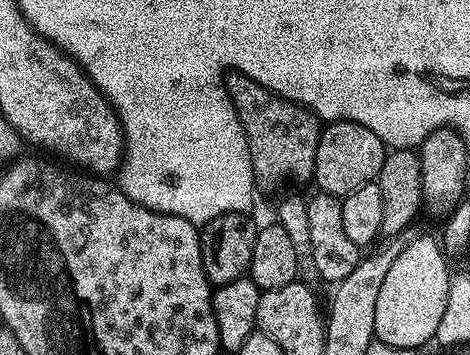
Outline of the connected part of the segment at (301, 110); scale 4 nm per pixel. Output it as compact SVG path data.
M230 70L224 76L225 92L229 94L231 105L243 125L243 133L247 137L249 146L249 164L253 166L253 174L262 184L275 183L283 177L293 179L313 179L315 169L315 149L319 145L321 136L322 120L318 119L313 112L305 107L300 107L298 103L293 103L290 99L279 97L274 91L268 91L263 85L259 85L256 80L244 71Z

